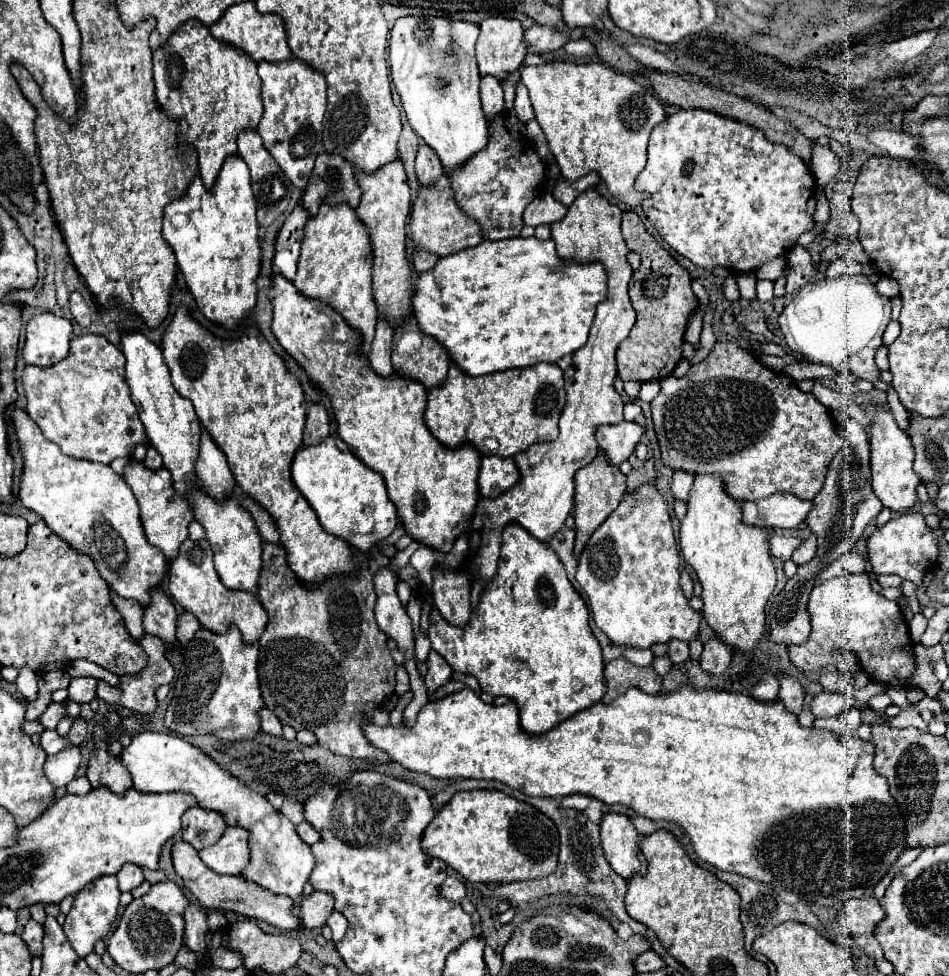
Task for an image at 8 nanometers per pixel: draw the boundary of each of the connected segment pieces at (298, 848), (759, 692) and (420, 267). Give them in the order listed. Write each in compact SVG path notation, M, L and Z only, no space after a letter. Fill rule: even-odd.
M152 731L142 733L142 735L134 737L132 743L120 753L120 759L124 761L124 765L132 773L132 781L134 781L136 791L140 791L140 793L172 793L172 791L190 793L190 795L194 795L198 807L208 809L208 811L218 811L226 819L226 825L238 825L238 827L248 829L250 831L250 839L248 839L250 861L242 869L240 877L246 881L258 883L260 887L266 887L268 891L272 891L276 895L286 895L286 897L294 899L294 905L296 905L294 915L298 915L298 921L302 919L302 915L300 915L302 889L310 877L310 871L314 869L314 855L312 855L310 847L306 843L302 843L302 839L298 837L296 827L278 809L274 809L268 803L266 795L252 791L238 777L230 775L226 769L222 769L218 763L214 763L206 753L202 753L200 749L192 747L182 737L176 737L172 733L152 733Z
M762 677L762 681L758 683L758 687L754 687L752 697L758 701L776 701L778 699L778 691L780 691L780 683L776 677Z
M416 249L412 255L412 265L414 265L414 271L418 271L418 273L424 273L430 267L434 267L436 261L438 261L438 255L432 255L432 253L422 251L422 249Z

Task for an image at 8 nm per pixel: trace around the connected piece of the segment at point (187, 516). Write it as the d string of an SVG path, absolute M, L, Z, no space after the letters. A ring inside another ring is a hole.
M134 461L132 465L126 467L124 479L130 485L130 489L134 491L136 501L140 505L140 519L142 519L148 541L154 547L162 549L162 553L168 559L174 559L178 555L178 547L188 537L188 525L190 525L190 521L194 521L194 513L192 513L190 505L184 499L180 499L180 495L174 493L170 471L164 467L158 471L150 471L142 463Z

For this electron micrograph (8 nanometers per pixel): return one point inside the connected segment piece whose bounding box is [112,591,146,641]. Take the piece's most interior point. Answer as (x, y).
(132, 612)

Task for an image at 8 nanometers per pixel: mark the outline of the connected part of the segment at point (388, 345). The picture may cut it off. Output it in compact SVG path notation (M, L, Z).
M380 321L376 327L376 337L372 341L372 351L368 355L368 361L374 369L374 373L378 373L380 377L390 377L394 373L392 367L392 337L394 331L390 331L392 327L386 321Z

